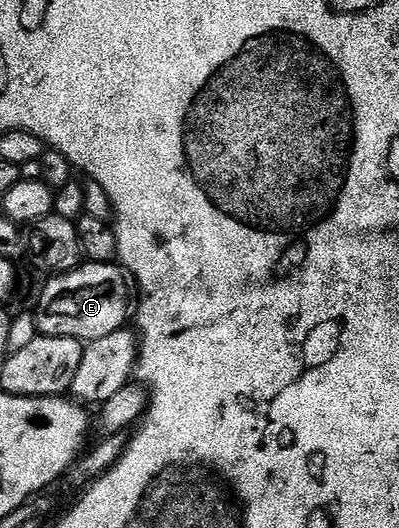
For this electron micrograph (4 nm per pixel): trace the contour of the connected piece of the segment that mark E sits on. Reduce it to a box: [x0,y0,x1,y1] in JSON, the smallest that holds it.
[33,261,132,343]

